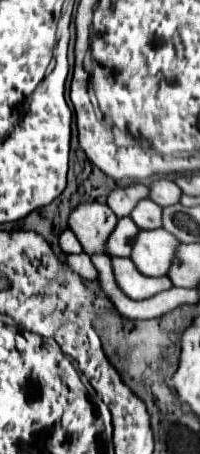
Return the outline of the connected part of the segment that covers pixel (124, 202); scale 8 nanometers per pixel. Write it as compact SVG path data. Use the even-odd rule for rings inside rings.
M130 185L124 189L116 189L108 197L108 207L116 213L116 217L128 217L138 201L148 199L150 191L146 185Z

